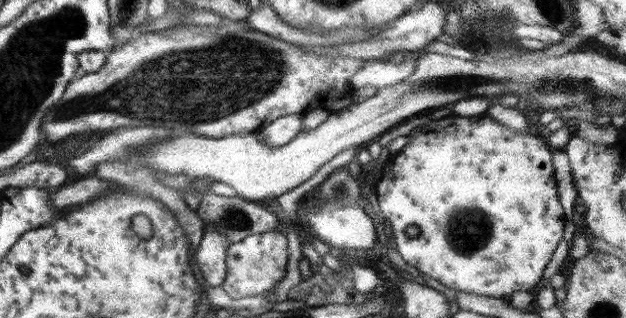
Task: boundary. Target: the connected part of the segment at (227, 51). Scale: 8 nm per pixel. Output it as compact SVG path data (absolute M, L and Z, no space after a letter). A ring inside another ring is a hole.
M246 19L239 20L229 25L219 26L197 26L197 25L175 25L159 31L145 32L139 37L131 38L122 46L114 46L107 56L103 67L99 71L86 73L79 79L72 80L67 84L62 98L58 99L45 112L41 123L41 132L44 133L44 141L51 145L58 145L64 142L71 135L77 133L89 133L90 131L103 131L104 129L117 130L119 128L167 128L173 130L176 135L185 135L185 133L195 133L210 139L222 139L231 135L243 135L243 133L255 132L265 124L271 124L274 119L297 114L304 116L306 113L316 109L324 109L329 112L333 111L329 107L339 99L350 95L354 91L350 87L350 77L361 69L361 66L367 59L353 59L346 55L338 55L338 57L326 57L326 55L314 55L308 49L302 46L291 45L280 39L273 39L260 31L250 28Z

